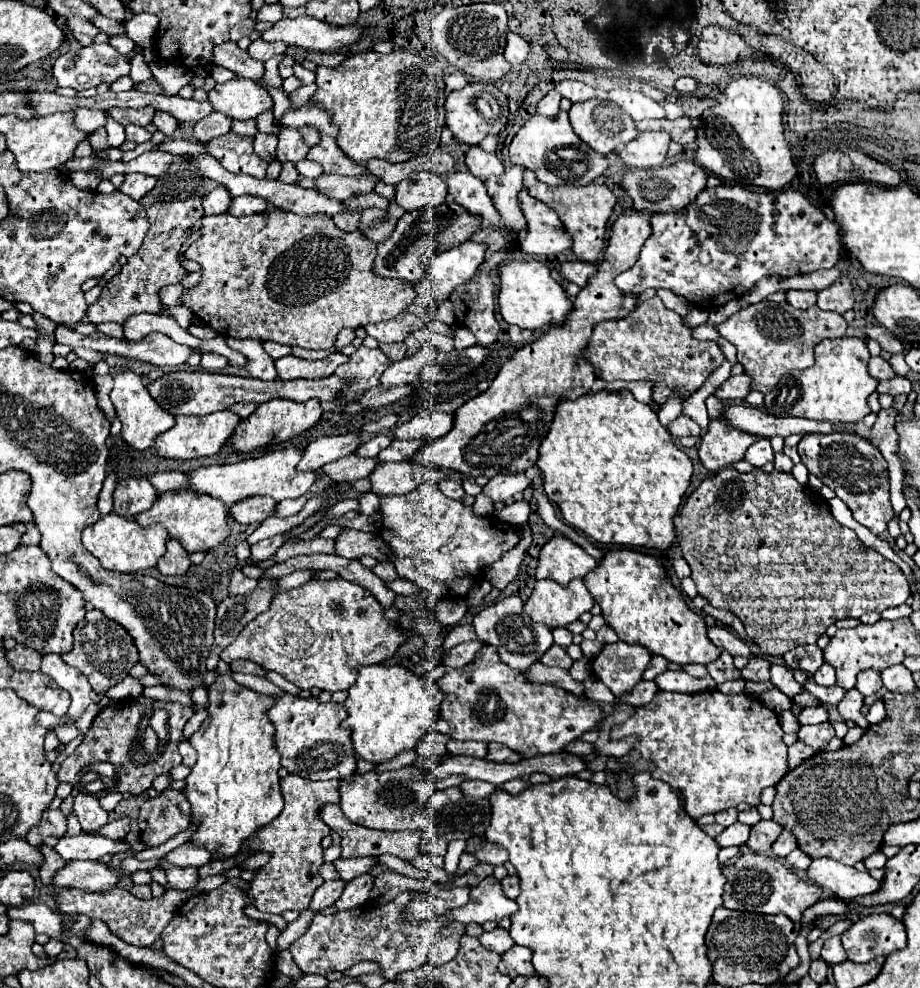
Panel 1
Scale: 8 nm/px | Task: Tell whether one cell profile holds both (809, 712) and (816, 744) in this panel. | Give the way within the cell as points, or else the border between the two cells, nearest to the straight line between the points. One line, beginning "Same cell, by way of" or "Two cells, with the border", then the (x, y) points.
Two cells, with the border (801, 726), (809, 724), (819, 725), (820, 723), (827, 723), (831, 721)

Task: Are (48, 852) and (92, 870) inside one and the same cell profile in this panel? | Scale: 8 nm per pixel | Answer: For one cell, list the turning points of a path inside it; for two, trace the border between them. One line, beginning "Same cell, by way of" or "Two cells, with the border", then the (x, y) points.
Two cells, with the border (52, 887), (53, 878), (56, 876), (56, 873), (60, 869), (63, 869), (63, 866), (66, 866), (67, 862)

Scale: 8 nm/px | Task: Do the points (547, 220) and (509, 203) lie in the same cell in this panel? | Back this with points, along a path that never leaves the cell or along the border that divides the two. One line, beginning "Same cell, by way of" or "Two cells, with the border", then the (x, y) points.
Two cells, with the border (516, 234), (524, 230), (524, 227), (527, 225), (519, 198), (520, 191), (525, 188)

